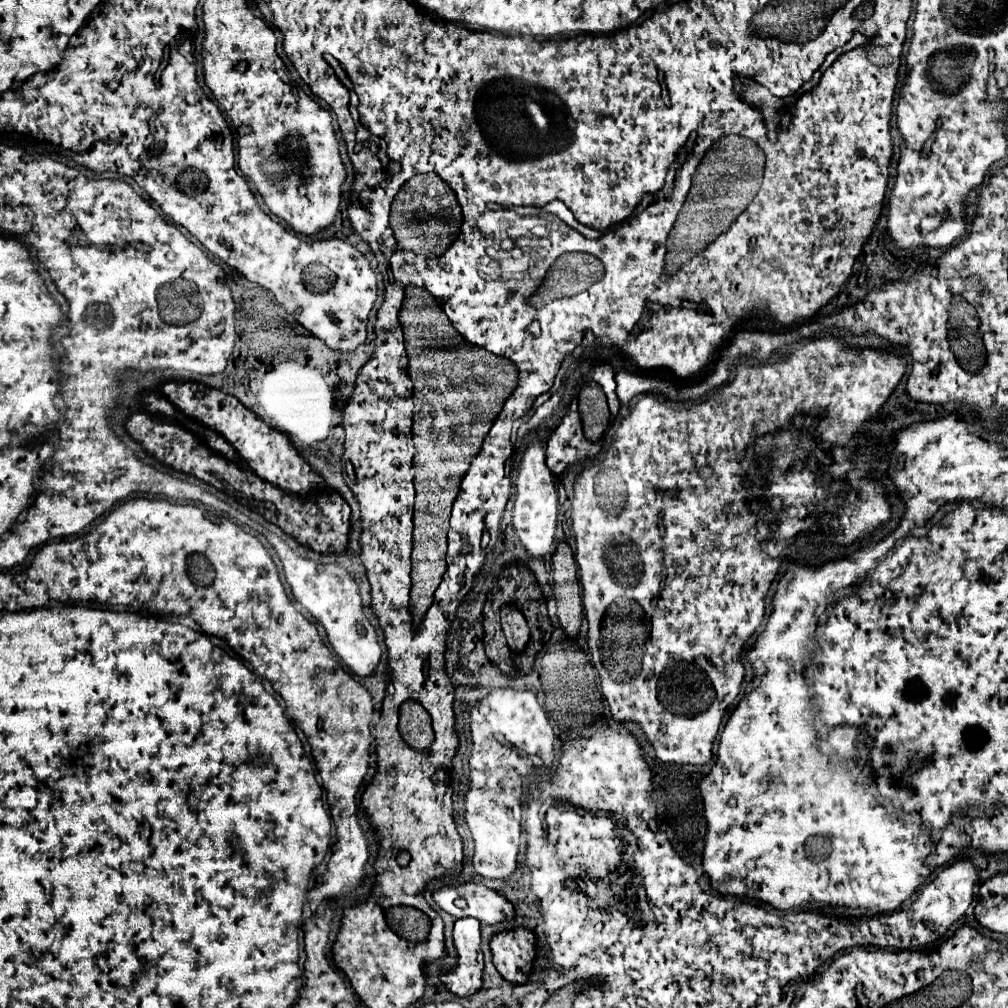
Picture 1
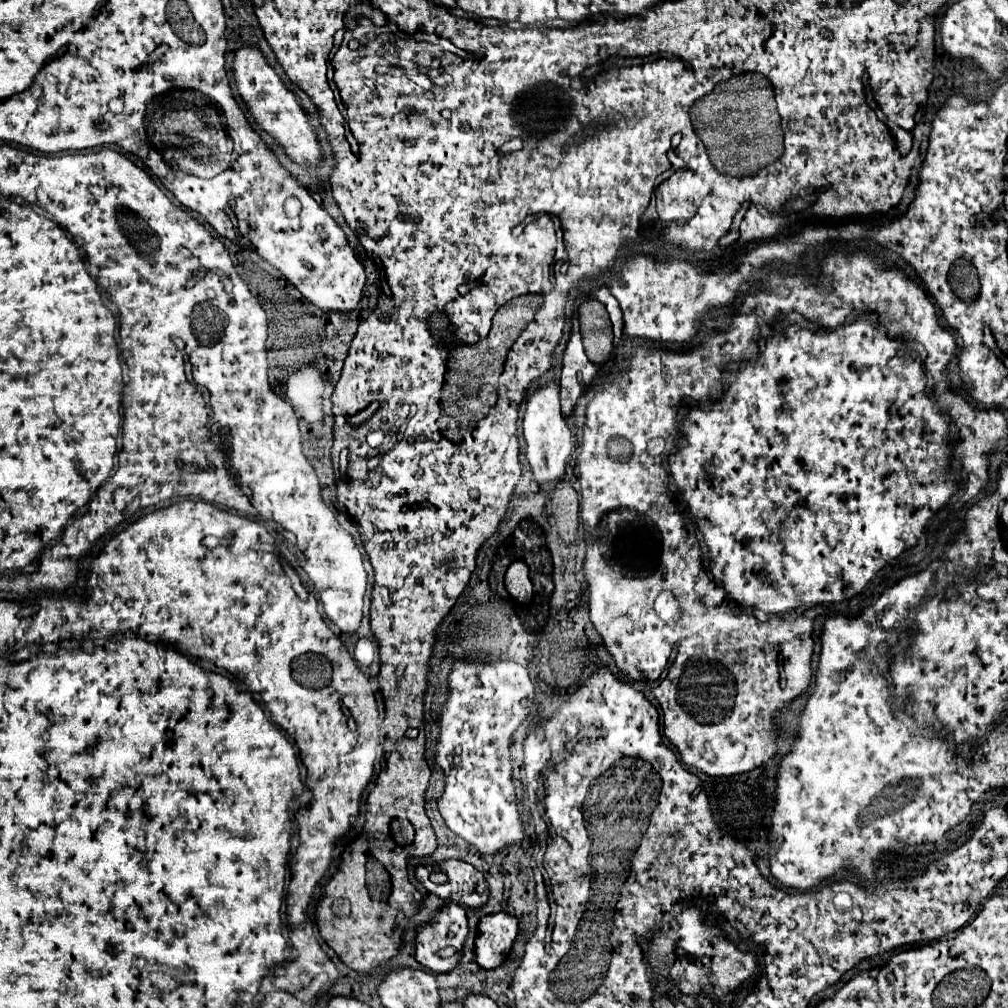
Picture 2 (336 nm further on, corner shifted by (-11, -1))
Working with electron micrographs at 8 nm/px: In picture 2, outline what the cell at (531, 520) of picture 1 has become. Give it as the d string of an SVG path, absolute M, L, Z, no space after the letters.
M549 383L547 387L529 395L525 417L523 417L523 435L527 441L525 455L527 455L527 461L531 465L533 477L539 483L539 487L551 487L559 483L565 475L567 457L571 455L573 445L571 445L571 433L569 433L567 421L563 419L561 409L559 409L557 383Z

